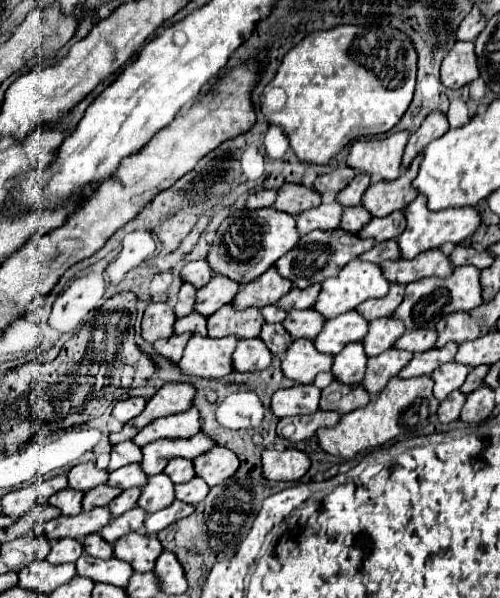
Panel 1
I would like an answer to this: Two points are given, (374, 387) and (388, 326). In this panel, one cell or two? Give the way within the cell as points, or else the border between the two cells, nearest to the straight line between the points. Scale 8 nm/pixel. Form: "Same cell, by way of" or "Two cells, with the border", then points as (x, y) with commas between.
Two cells, with the border (368, 358), (376, 357), (377, 355), (380, 355), (381, 353), (387, 351), (387, 349), (394, 347)

